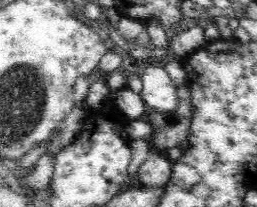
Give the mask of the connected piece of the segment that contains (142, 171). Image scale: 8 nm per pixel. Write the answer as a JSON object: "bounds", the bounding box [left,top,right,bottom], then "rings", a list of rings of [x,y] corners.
{"bounds":[136,149,173,187],"rings":[[[151,149],[145,161],[136,173],[141,185],[146,187],[164,187],[170,180],[173,161],[168,159],[166,151]]]}

